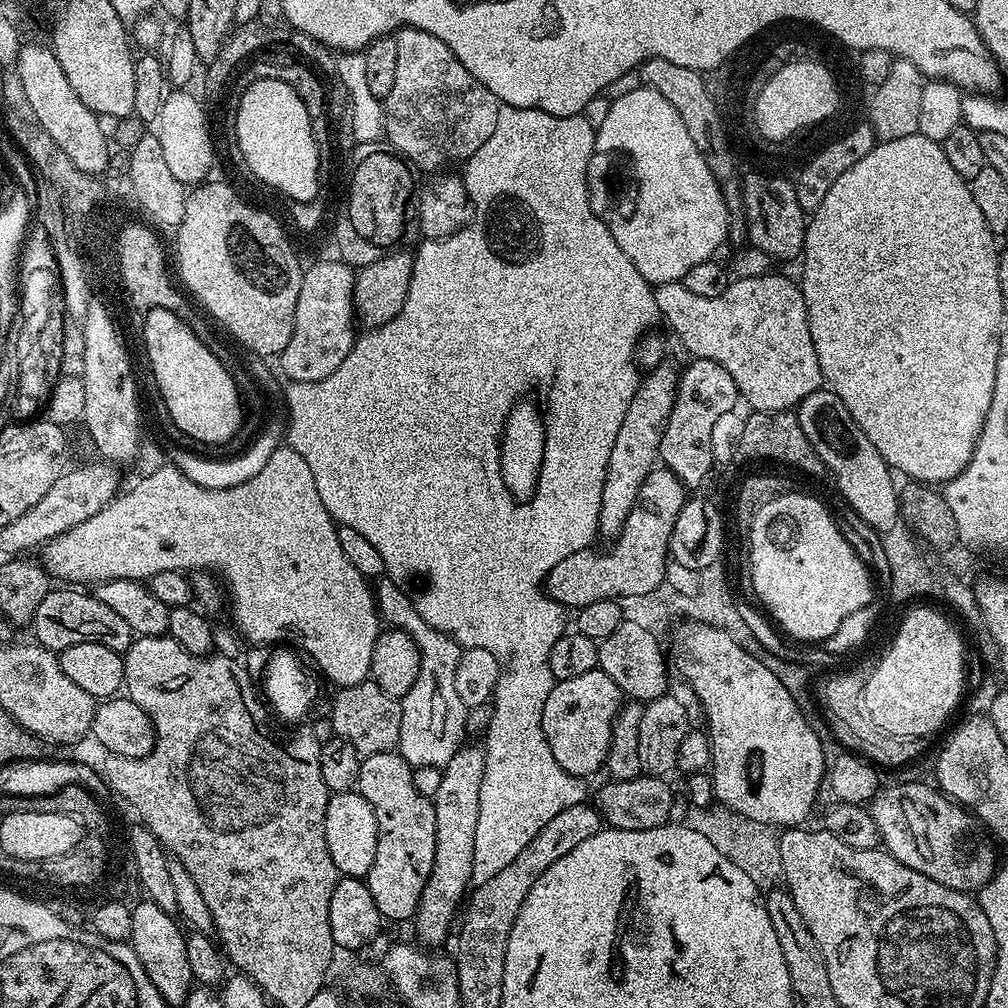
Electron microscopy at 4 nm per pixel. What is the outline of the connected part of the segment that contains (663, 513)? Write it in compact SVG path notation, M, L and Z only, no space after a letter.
M657 466L642 482L642 490L638 494L635 506L630 510L620 535L615 537L609 552L595 552L595 547L589 546L570 554L570 558L562 558L554 570L548 572L546 591L554 602L564 605L568 610L579 610L590 606L590 602L602 602L613 598L634 594L645 594L665 583L665 572L670 561L671 531L674 530L675 519L678 518L686 501L684 483L674 475L669 468Z

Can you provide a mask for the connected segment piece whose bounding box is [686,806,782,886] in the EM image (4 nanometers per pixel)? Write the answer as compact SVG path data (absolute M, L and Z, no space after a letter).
M723 806L689 807L686 824L687 827L698 830L698 834L702 834L702 838L717 844L720 852L726 854L726 858L730 858L730 862L734 862L734 866L738 866L738 870L746 870L746 874L753 876L761 885L772 886L781 879L780 837L773 825L754 822L754 818L746 818Z

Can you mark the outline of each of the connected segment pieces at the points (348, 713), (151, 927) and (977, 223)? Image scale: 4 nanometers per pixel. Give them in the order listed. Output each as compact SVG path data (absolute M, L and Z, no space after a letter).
M371 678L349 688L340 688L337 693L336 697L335 695L331 697L332 716L330 715L330 723L335 735L350 742L350 746L354 746L357 752L364 756L391 752L399 745L402 710L397 697L386 694L386 690L378 687Z
M144 898L141 901L140 905L132 908L130 922L132 949L138 962L142 962L142 970L146 970L146 978L154 982L154 990L162 994L168 1005L183 1006L194 987L190 958L186 958L185 929L181 927L173 913L162 910L162 906L158 906L153 900Z
M919 134L886 140L877 143L876 147L862 158L862 162L854 162L830 191L826 194L822 206L811 213L804 230L804 273L798 276L800 292L806 302L810 338L814 342L814 354L818 354L818 366L823 383L850 410L854 422L874 442L874 450L882 454L888 467L900 472L912 482L929 486L943 486L953 480L970 462L980 437L982 426L986 422L986 414L994 398L994 374L998 370L998 358L1002 351L1000 345L1000 323L1004 320L1006 305L1002 302L1002 289L998 286L998 262L1000 252L996 248L997 237L986 226L986 218L982 218L982 210L974 203L974 194L969 181L963 180L950 166L943 147L937 141Z

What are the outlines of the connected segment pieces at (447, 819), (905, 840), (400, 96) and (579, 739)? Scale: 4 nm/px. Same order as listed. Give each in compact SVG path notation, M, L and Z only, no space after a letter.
M461 746L454 758L450 758L450 762L444 765L442 786L438 786L438 794L431 797L434 806L434 866L422 890L422 898L414 917L415 939L428 950L439 949L436 947L447 938L452 923L453 928L457 923L462 908L461 901L470 892L474 866L474 833L478 830L478 802L482 794L483 773L483 747Z
M892 784L874 796L870 811L880 831L883 847L891 856L898 858L902 866L910 866L910 870L918 870L918 874L926 874L926 878L934 878L934 882L942 882L942 886L969 894L979 893L998 871L997 845L984 825L967 808L928 784Z
M401 28L399 32L395 33L395 38L398 42L398 66L394 77L394 87L382 102L384 106L384 136L387 143L398 149L408 159L408 163L417 169L442 168L438 170L444 170L447 169L444 168L447 164L458 163L457 165L459 165L461 162L466 162L478 150L478 146L482 146L482 142L486 142L486 138L490 138L490 134L494 134L494 126L498 126L498 114L502 107L500 101L494 94L490 94L490 90L486 90L486 86L482 86L482 82L478 82L478 78L474 78L474 74L470 74L470 70L466 70L466 66L462 66L462 62L458 62L458 58L454 58L454 50L450 50L450 46L446 46L446 42L442 42L442 38L434 38L434 34L426 34L426 30L417 28Z
M599 667L578 678L555 681L546 706L542 706L542 730L546 742L550 742L554 762L558 762L562 770L585 778L592 778L596 771L601 771L607 762L612 727L621 707L620 688L614 686L614 678Z

